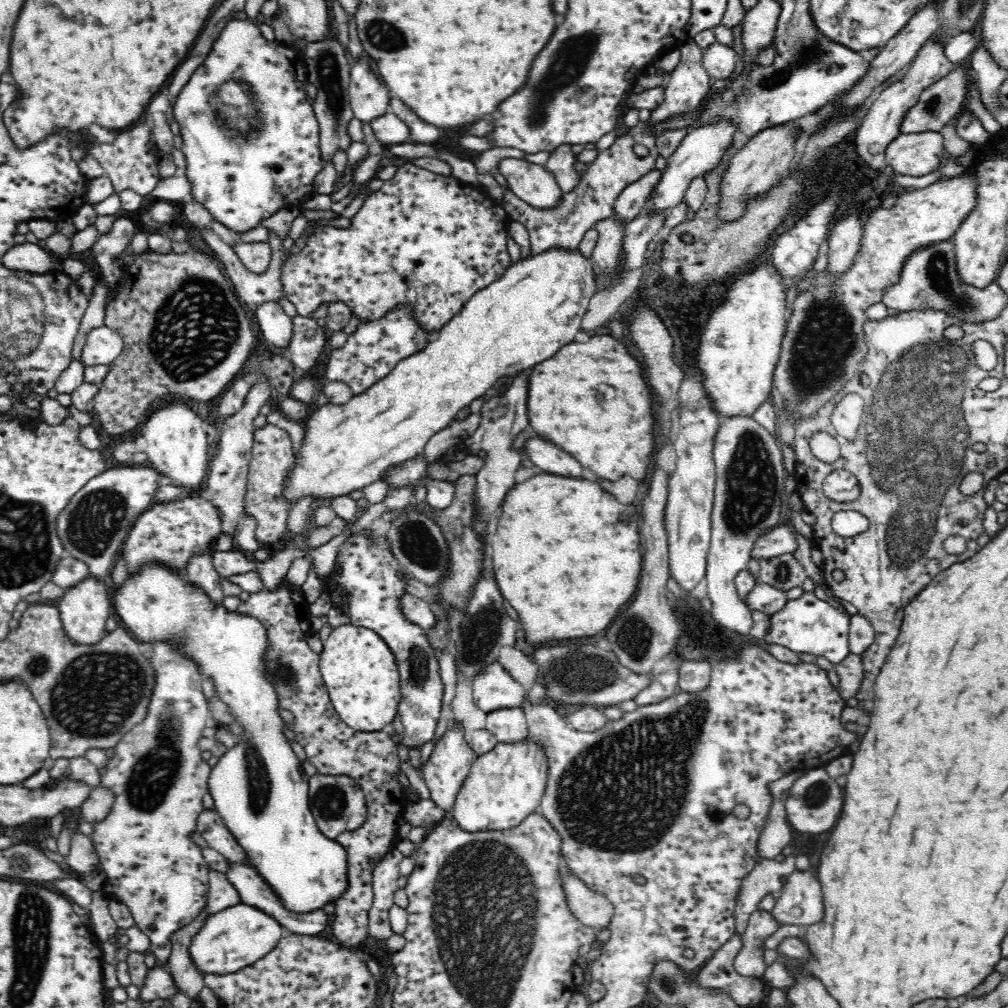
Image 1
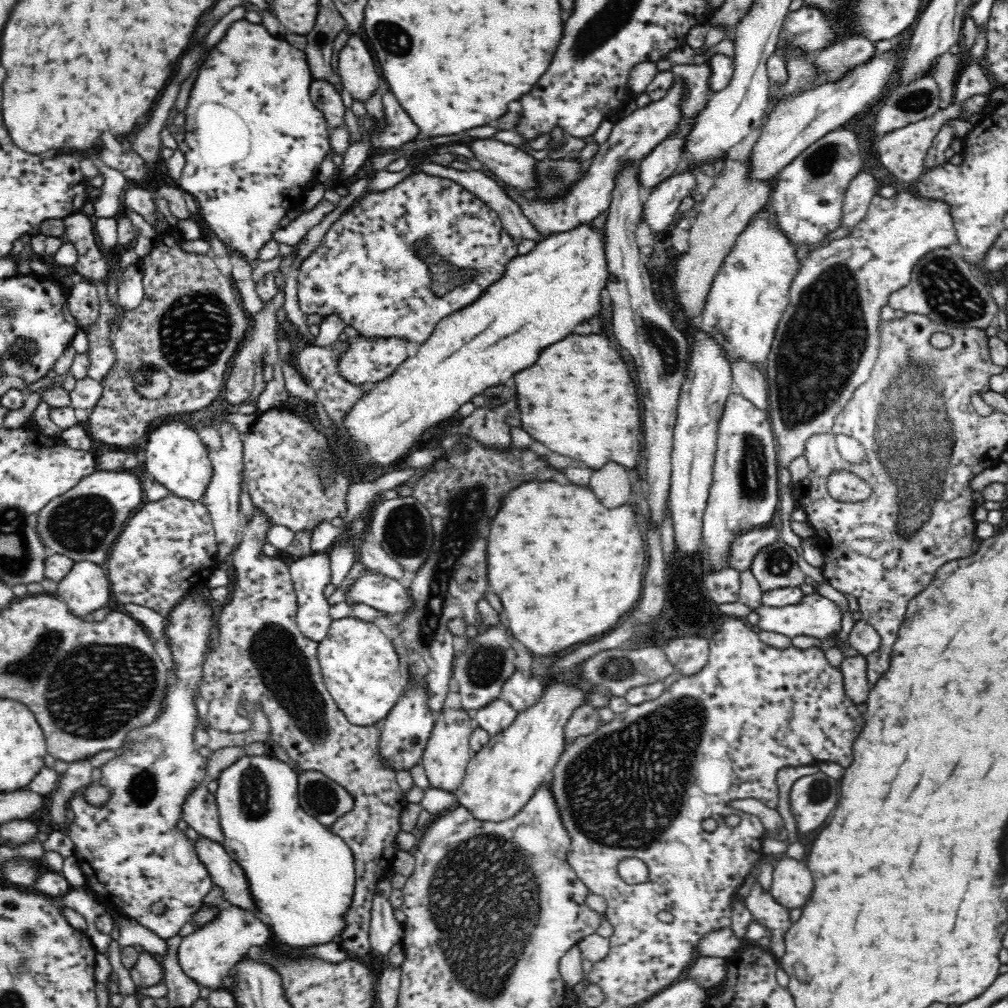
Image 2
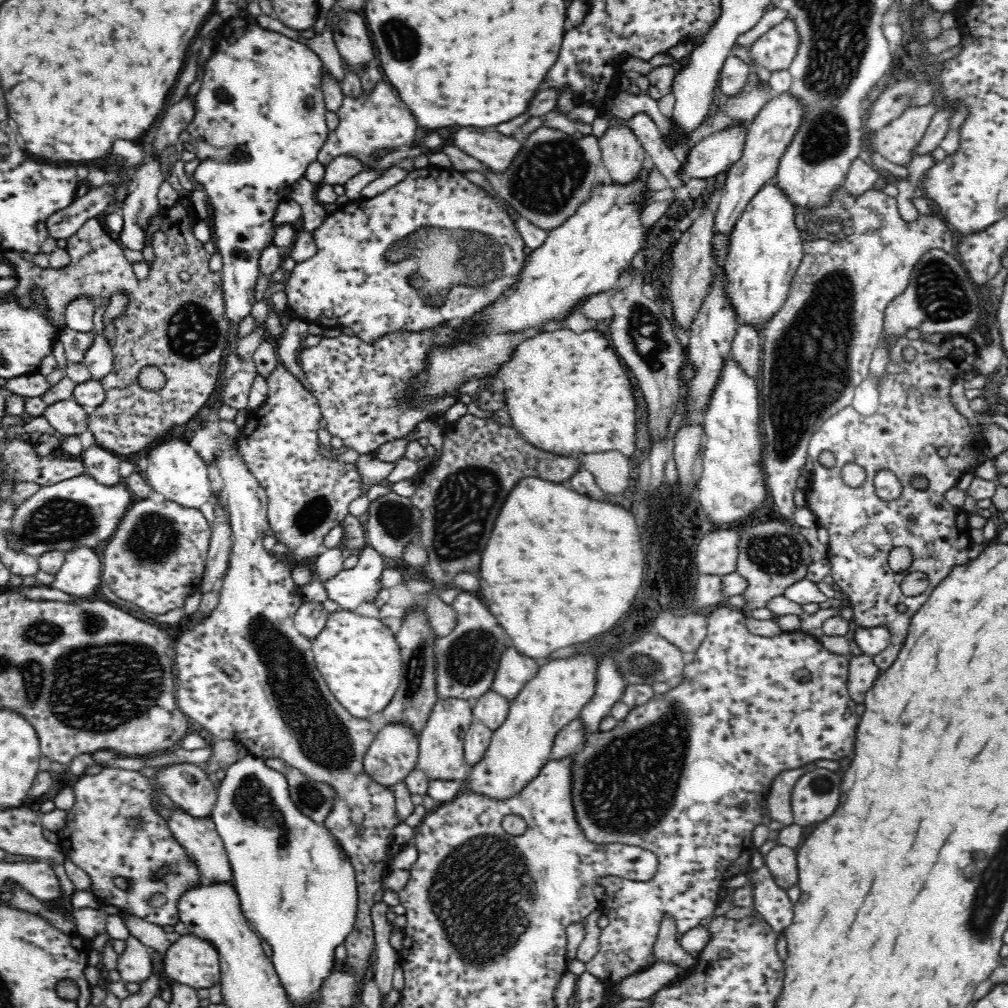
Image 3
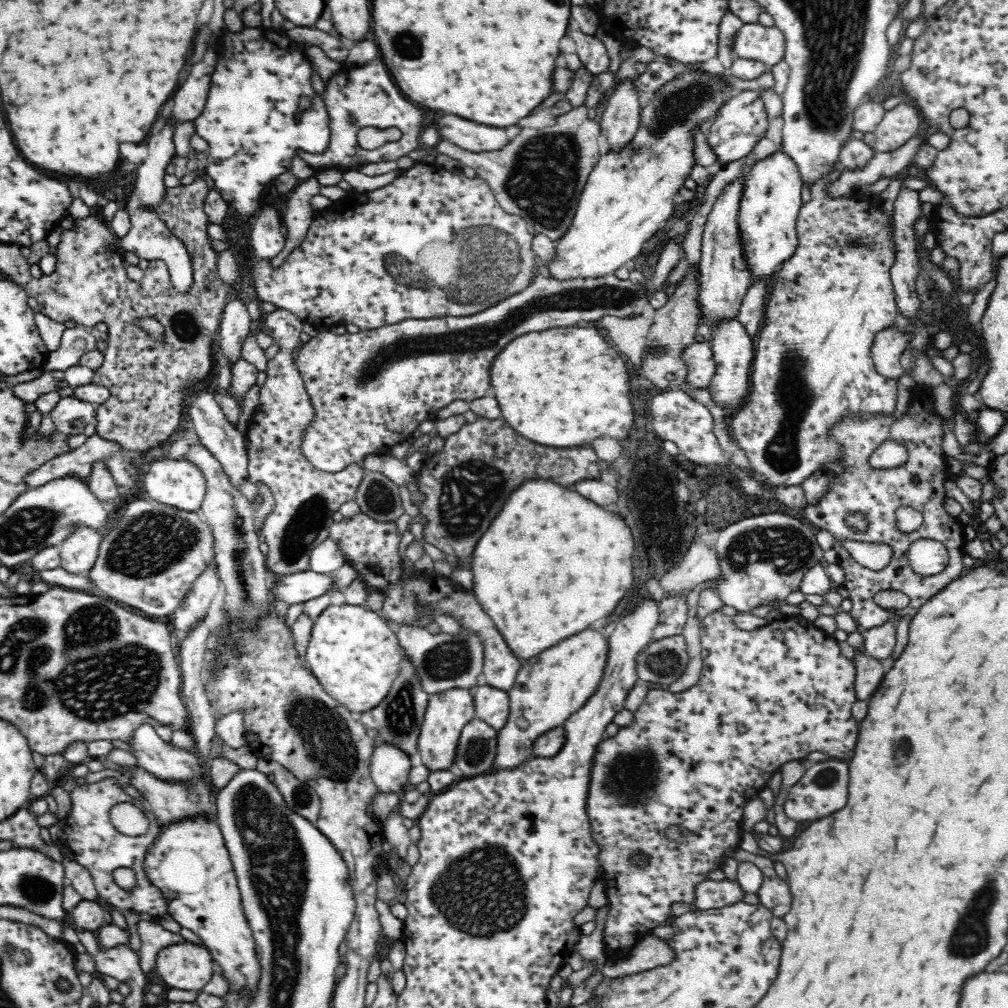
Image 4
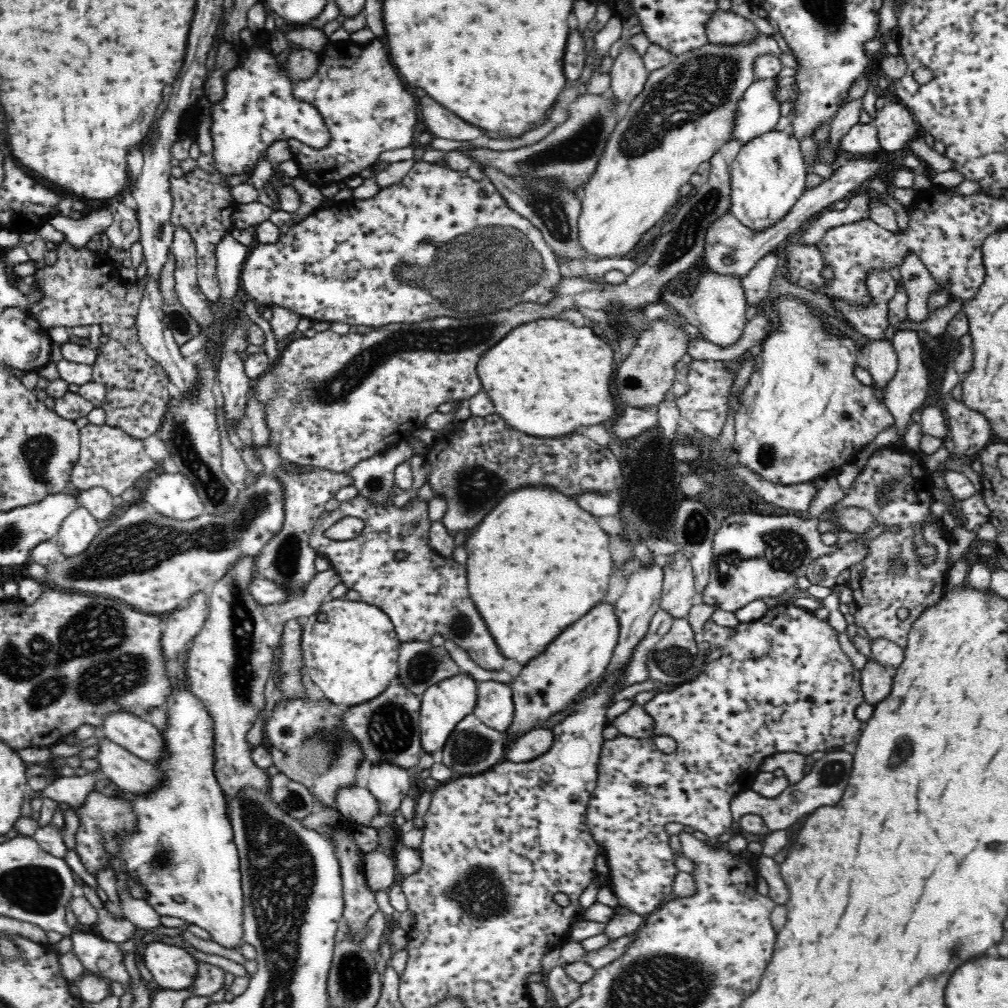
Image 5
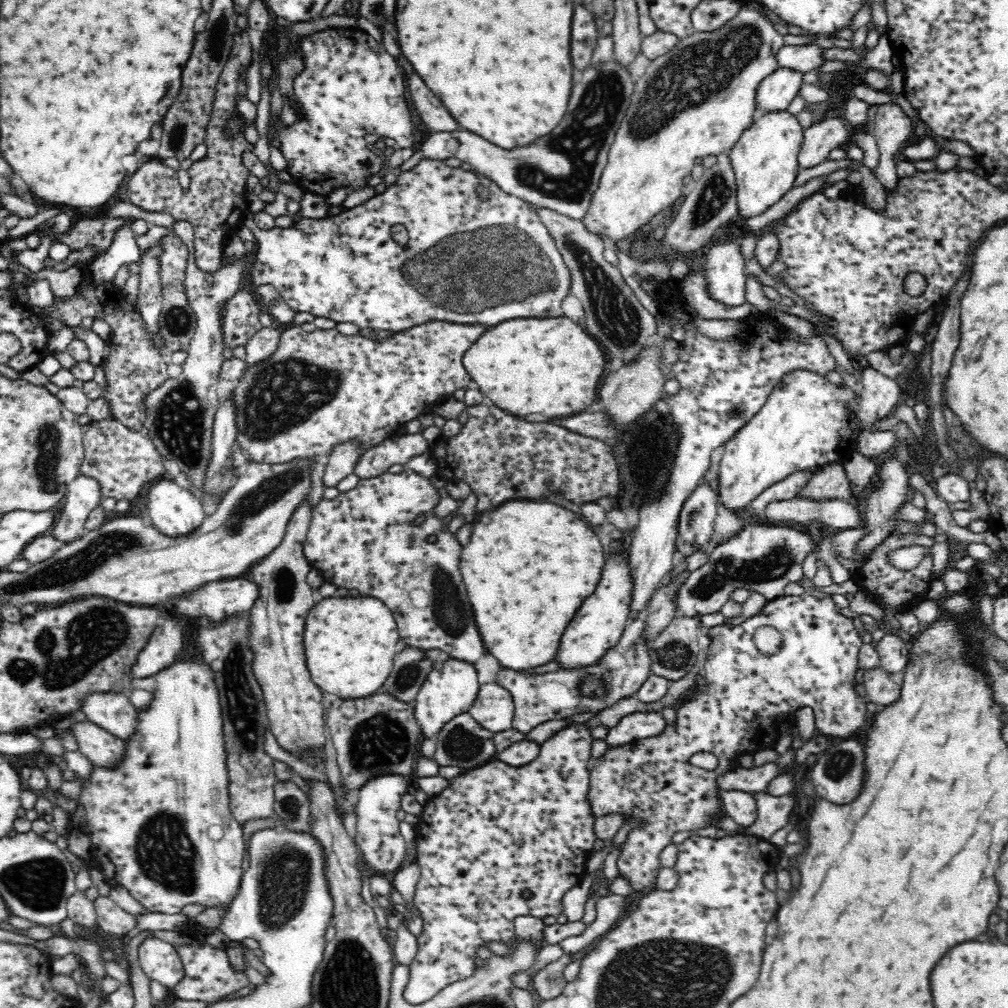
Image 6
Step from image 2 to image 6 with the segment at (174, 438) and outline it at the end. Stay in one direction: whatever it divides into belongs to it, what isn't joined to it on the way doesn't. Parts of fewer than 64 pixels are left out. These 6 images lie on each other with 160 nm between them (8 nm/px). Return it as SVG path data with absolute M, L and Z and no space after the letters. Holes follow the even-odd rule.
M169 475L156 480L148 492L148 504L146 510L149 512L151 522L162 534L168 536L182 536L186 532L192 532L194 528L202 524L207 516L200 499L189 489L180 487Z

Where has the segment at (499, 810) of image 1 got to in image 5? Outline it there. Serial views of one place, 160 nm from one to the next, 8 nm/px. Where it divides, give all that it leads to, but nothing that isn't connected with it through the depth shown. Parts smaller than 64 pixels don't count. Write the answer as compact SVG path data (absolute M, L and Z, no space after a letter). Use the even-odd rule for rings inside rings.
M598 604L582 620L566 628L546 650L524 664L519 674L508 682L514 701L514 718L504 732L505 746L510 748L521 736L561 713L574 699L598 683L612 659L618 640L618 619L614 606Z

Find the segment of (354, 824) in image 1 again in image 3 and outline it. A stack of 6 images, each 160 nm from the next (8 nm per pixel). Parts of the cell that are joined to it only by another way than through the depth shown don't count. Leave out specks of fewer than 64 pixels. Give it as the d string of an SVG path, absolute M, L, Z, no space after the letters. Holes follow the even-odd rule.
M268 758L265 762L286 777L292 801L298 810L314 820L314 823L323 825L338 802L334 788L330 784L308 779L304 773L280 758Z

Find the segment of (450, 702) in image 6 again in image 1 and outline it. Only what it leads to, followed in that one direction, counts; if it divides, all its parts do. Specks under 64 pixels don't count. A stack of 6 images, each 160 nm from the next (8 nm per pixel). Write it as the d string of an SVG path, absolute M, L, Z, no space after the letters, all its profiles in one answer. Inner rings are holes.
M456 722L450 732L444 734L437 742L430 760L424 765L424 781L430 789L431 800L445 812L446 816L454 810L457 795L462 789L466 778L470 776L472 764L476 760L476 754L464 739L464 731L460 722Z

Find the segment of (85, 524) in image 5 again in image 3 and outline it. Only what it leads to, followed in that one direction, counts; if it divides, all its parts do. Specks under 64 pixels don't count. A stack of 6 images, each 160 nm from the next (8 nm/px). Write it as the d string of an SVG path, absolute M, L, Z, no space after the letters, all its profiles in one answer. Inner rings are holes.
M80 547L66 553L66 562L50 585L82 600L98 597L101 563L94 549Z

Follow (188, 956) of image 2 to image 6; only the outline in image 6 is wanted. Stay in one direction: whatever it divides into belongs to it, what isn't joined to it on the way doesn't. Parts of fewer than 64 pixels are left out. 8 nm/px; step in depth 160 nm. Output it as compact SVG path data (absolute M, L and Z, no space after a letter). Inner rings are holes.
M157 937L147 939L139 946L139 962L151 980L172 990L184 976L184 965L177 948Z

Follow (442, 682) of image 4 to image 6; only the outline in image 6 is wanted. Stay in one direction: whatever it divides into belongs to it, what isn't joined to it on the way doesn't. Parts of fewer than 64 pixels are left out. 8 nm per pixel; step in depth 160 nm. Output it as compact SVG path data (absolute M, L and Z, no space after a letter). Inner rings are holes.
M411 646L399 647L393 658L393 669L384 686L378 691L412 703L436 660L427 657L426 651Z

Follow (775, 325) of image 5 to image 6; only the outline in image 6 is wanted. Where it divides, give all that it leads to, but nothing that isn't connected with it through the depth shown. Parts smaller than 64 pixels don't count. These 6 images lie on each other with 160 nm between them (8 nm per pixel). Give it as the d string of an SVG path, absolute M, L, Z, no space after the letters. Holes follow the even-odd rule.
M804 369L790 370L782 376L780 382L772 388L770 396L759 412L725 444L725 453L719 464L720 505L728 510L738 510L750 504L766 488L784 480L796 472L814 474L827 464L846 462L856 447L856 436L862 430L886 432L894 431L898 423L906 423L913 431L918 442L925 440L925 432L919 425L914 409L899 405L889 416L879 419L870 426L863 426L859 411L860 394L844 382L833 383L825 376Z

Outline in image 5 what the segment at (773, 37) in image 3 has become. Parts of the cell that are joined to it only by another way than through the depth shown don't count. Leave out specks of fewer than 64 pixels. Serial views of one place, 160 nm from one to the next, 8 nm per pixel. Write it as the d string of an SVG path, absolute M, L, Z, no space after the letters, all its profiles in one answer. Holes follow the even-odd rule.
M720 9L713 13L706 28L709 42L724 46L753 43L762 33L752 21Z

